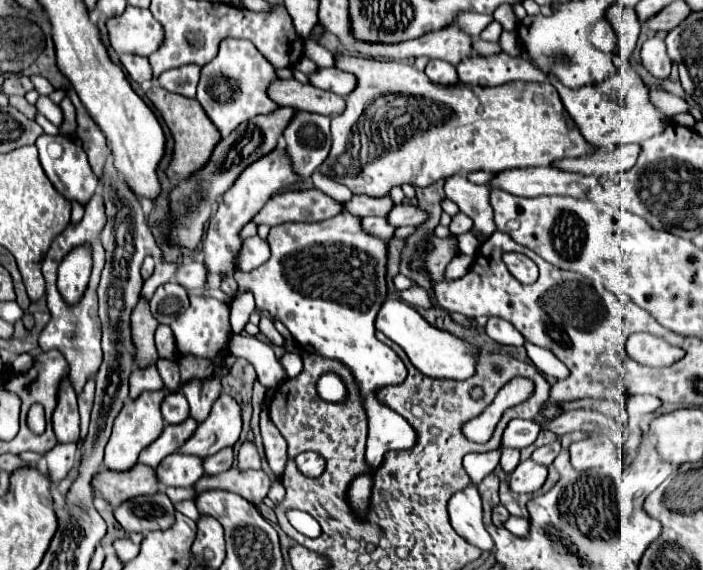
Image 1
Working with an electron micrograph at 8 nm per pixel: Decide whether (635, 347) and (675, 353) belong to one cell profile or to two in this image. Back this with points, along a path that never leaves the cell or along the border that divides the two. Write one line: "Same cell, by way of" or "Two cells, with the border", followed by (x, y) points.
Same cell, by way of (653, 357)

